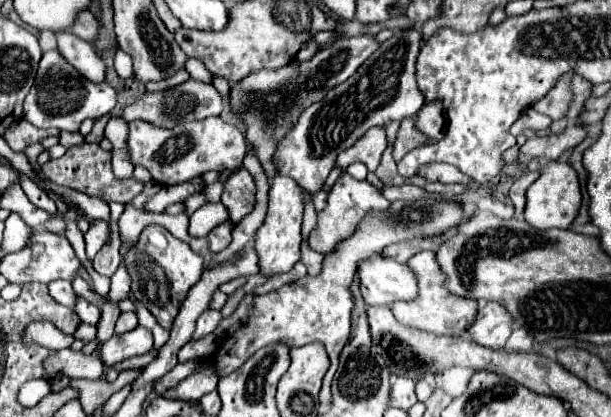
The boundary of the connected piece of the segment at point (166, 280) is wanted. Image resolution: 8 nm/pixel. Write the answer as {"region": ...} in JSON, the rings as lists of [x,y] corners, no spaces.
{"region":[[[149,225],[143,229],[139,243],[127,253],[127,269],[131,275],[131,293],[151,311],[155,313],[157,323],[171,331],[175,313],[179,313],[179,305],[187,291],[195,281],[199,281],[203,271],[203,257],[197,255],[185,241],[173,237],[167,229],[159,225]]]}

